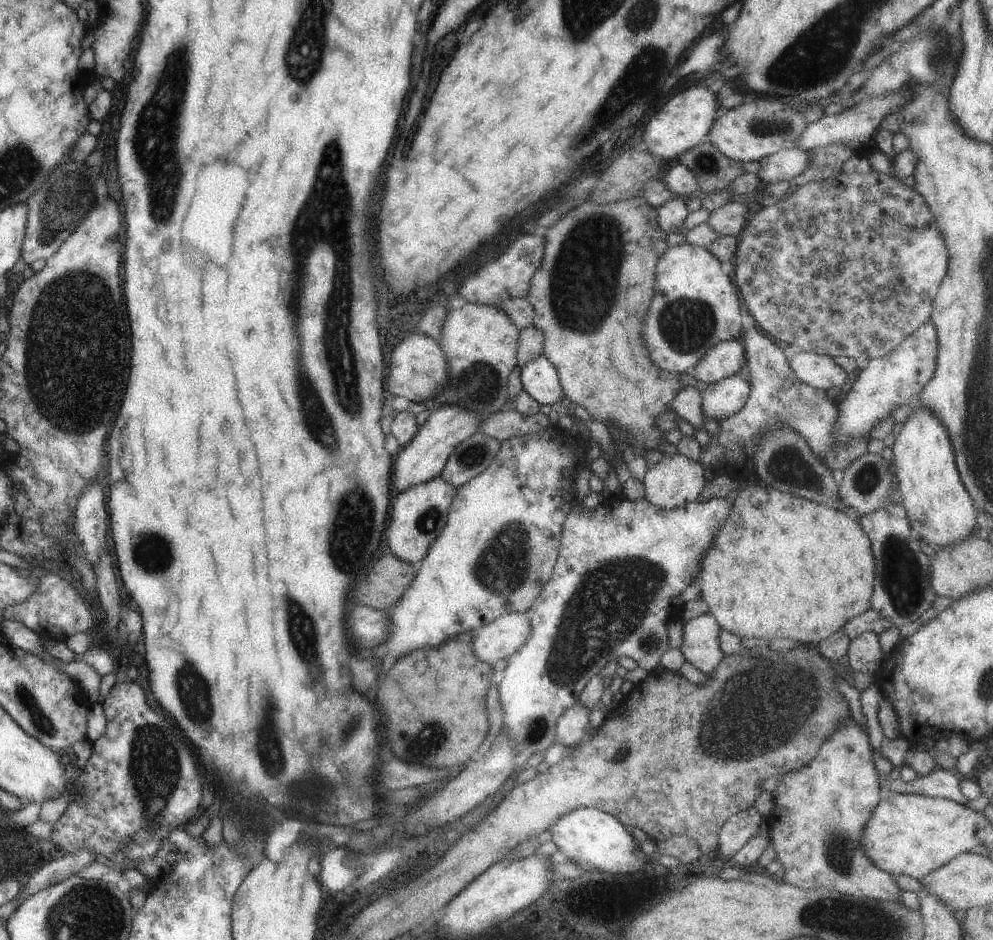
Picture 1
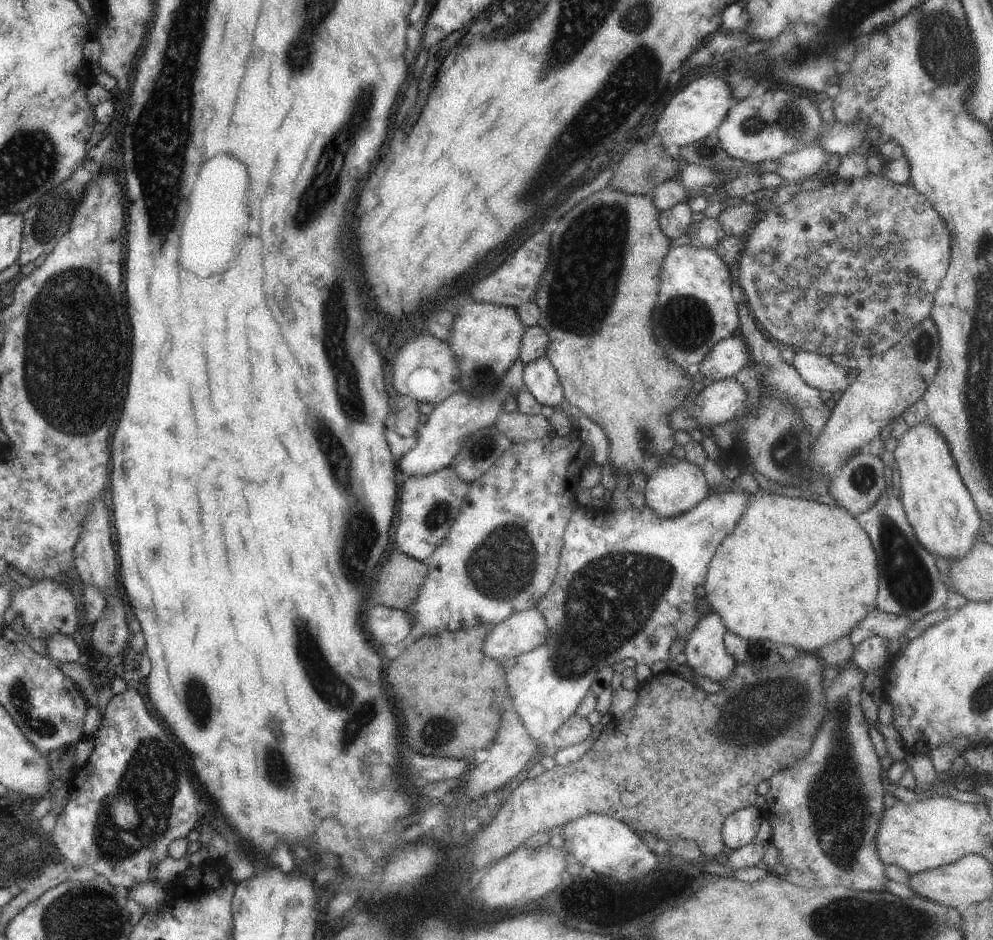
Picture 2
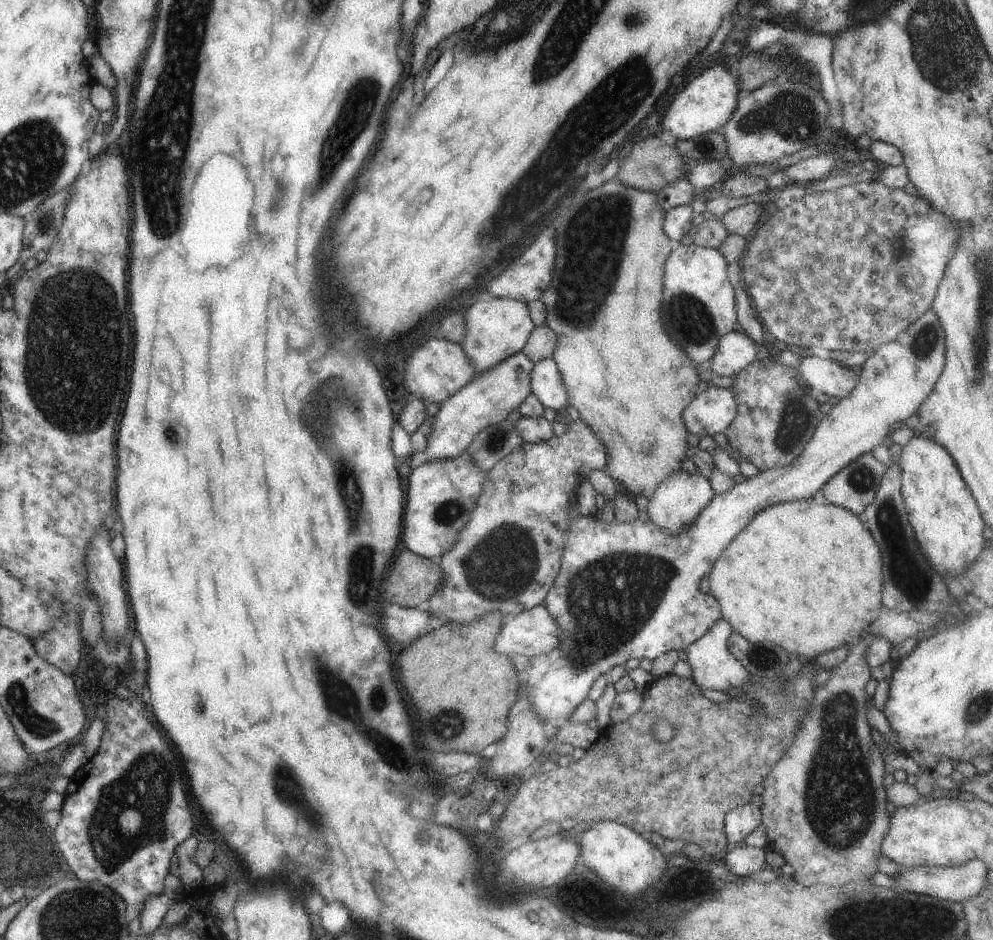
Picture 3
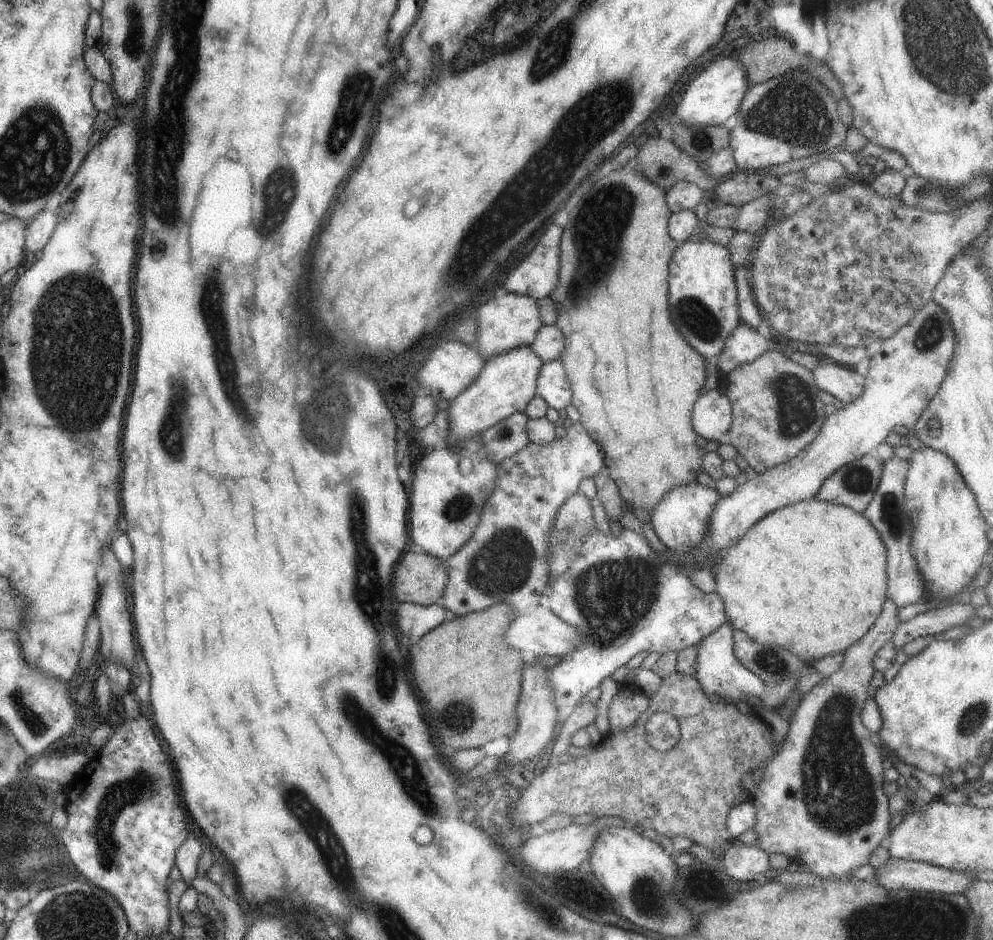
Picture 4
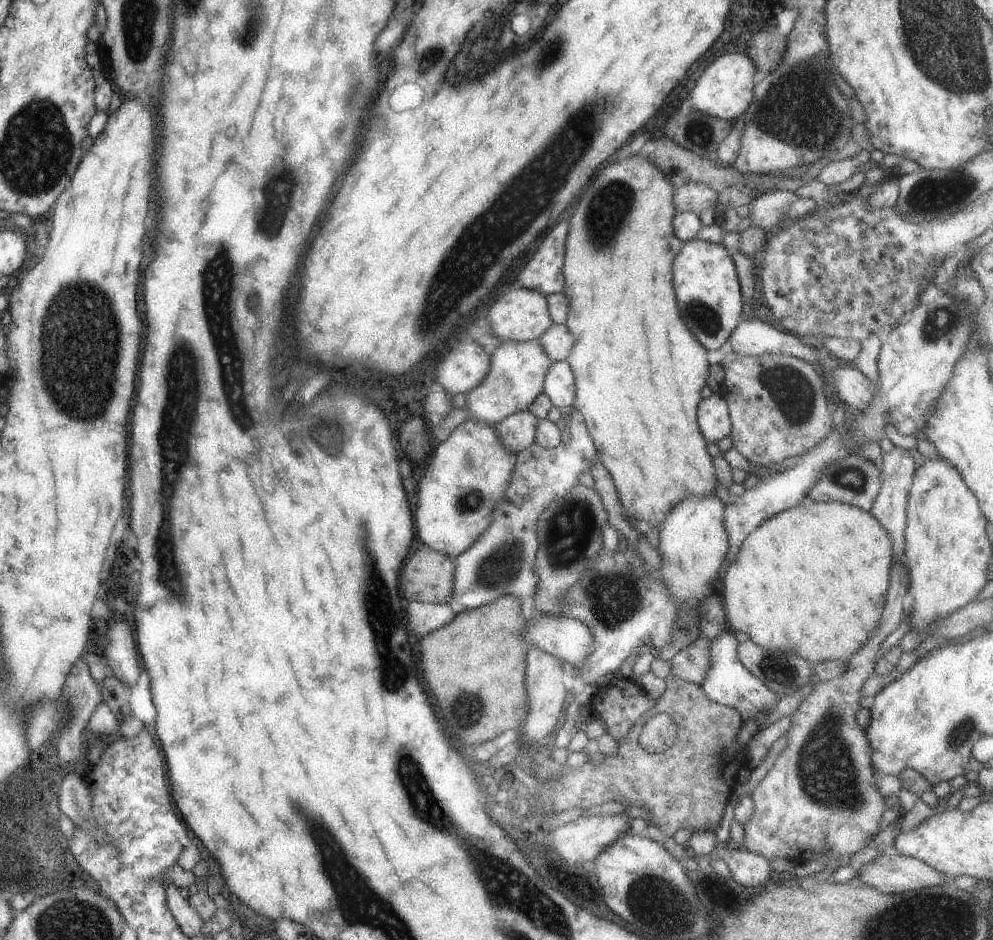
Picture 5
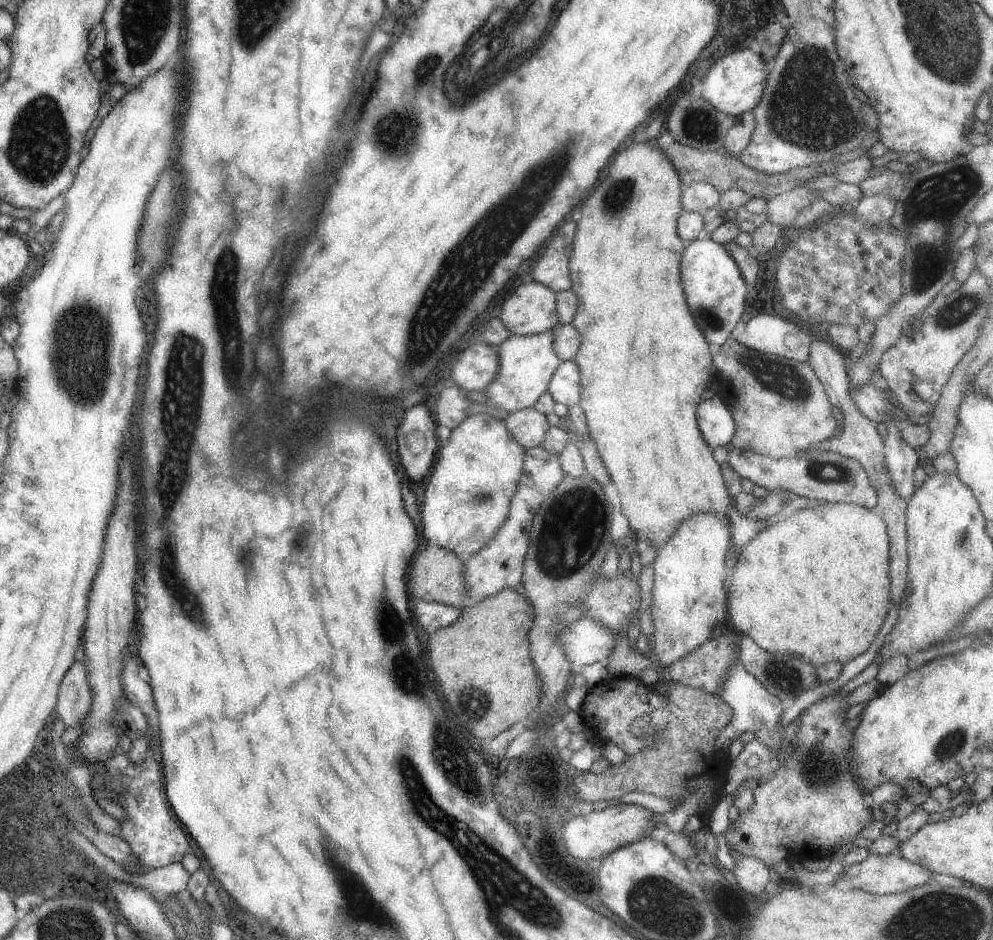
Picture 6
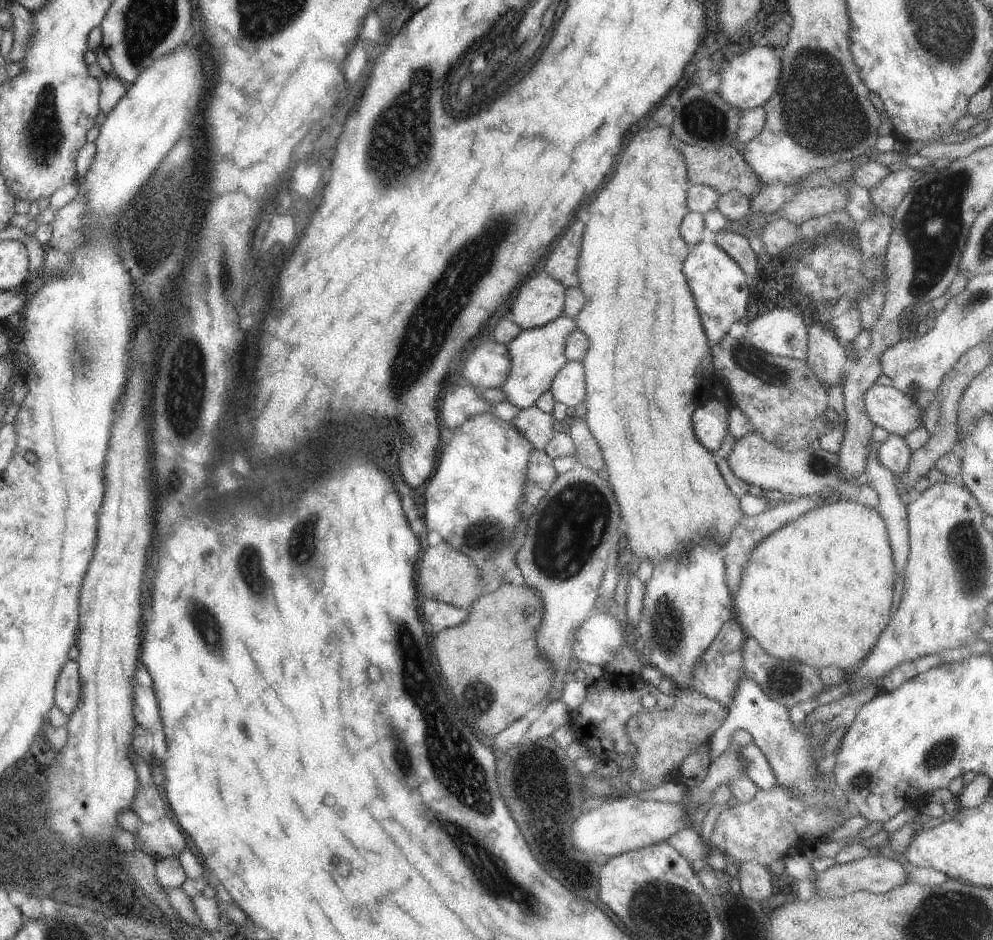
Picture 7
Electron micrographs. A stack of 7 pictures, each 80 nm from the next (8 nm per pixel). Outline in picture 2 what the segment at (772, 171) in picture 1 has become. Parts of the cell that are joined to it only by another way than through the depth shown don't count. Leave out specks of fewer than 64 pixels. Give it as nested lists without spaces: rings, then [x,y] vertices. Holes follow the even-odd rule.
[[[811,143],[799,150],[785,153],[777,159],[778,174],[785,183],[799,183],[811,179],[828,160],[828,154],[819,144]]]

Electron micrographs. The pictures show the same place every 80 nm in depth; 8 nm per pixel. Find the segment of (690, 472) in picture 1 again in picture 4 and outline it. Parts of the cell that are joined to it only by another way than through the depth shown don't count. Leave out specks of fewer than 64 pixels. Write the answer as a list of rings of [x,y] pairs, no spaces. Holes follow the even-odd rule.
[[[697,482],[670,488],[649,511],[658,540],[675,555],[687,555],[704,538],[710,512],[718,500],[717,491]]]

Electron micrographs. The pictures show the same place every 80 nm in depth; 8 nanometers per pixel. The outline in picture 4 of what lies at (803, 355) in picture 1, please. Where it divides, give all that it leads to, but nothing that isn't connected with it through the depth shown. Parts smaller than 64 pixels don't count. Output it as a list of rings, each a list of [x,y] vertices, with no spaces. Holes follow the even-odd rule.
[[[832,361],[817,364],[810,371],[817,390],[829,392],[843,405],[854,401],[864,387],[864,378],[856,369],[850,370]]]

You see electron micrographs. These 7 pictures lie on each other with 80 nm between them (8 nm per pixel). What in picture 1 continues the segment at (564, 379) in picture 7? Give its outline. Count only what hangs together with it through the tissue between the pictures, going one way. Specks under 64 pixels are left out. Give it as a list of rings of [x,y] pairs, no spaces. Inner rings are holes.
[[[543,354],[520,366],[519,380],[522,390],[538,405],[551,405],[564,396],[557,373]]]

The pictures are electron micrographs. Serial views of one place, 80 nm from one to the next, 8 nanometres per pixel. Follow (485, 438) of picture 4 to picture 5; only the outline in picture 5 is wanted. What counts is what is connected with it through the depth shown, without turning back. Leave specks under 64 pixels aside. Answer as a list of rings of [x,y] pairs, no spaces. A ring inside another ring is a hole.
[[[519,411],[496,422],[495,428],[500,443],[514,453],[531,446],[535,443],[538,420],[531,411]]]

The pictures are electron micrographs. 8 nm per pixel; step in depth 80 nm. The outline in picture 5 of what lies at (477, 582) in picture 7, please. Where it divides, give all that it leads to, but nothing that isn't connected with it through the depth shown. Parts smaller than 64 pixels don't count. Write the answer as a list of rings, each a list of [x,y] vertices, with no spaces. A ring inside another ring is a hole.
[[[415,551],[404,560],[398,574],[403,602],[450,603],[454,566],[449,557],[435,551]]]

